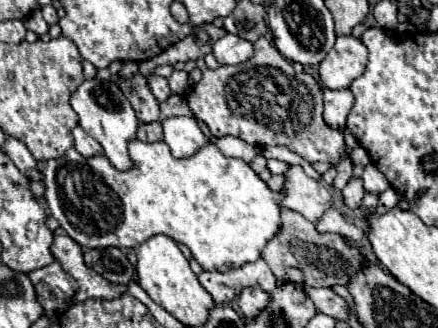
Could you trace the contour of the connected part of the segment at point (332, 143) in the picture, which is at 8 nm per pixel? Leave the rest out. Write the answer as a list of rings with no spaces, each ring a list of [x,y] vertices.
[[[259,37],[255,41],[255,55],[241,65],[221,65],[219,69],[209,69],[204,59],[198,59],[196,66],[201,69],[203,77],[187,95],[187,103],[195,119],[203,121],[209,127],[211,135],[215,137],[233,135],[251,145],[283,145],[299,153],[309,163],[323,161],[323,163],[337,165],[345,157],[349,157],[353,165],[361,165],[361,167],[371,163],[363,147],[349,149],[345,145],[343,133],[331,129],[323,121],[323,87],[319,85],[319,81],[307,73],[295,73],[293,65],[283,55],[279,55],[279,51],[265,37]]]

